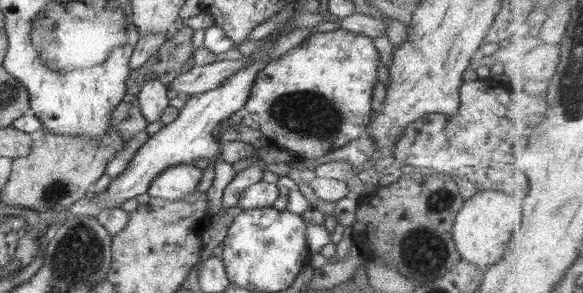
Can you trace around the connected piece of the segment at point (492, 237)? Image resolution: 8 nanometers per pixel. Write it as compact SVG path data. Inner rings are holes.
M482 190L464 201L456 215L451 233L462 259L476 265L483 272L500 261L507 251L508 241L516 226L525 228L526 197L514 197L498 190Z

